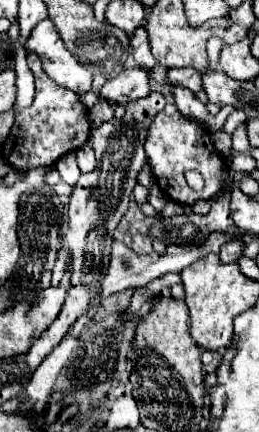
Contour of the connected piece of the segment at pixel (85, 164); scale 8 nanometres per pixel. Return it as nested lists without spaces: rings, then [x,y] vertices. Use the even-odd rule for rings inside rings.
[[[84,145],[76,151],[78,155],[78,165],[80,165],[80,171],[82,173],[92,173],[96,169],[96,157],[94,157],[94,151],[90,145]]]

